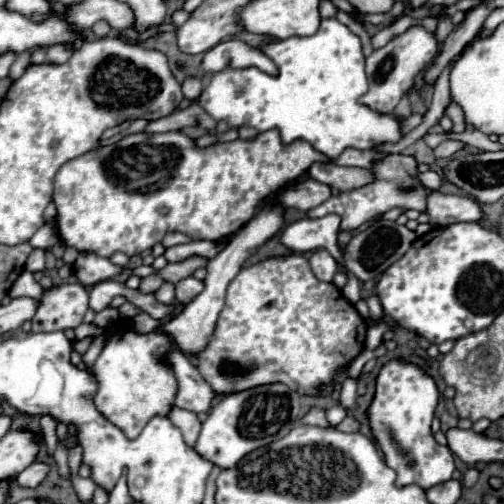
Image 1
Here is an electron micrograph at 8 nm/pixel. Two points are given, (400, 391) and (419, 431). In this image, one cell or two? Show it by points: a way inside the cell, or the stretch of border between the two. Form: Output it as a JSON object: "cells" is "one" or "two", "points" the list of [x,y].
{"cells":"one","points":[[415,418]]}

